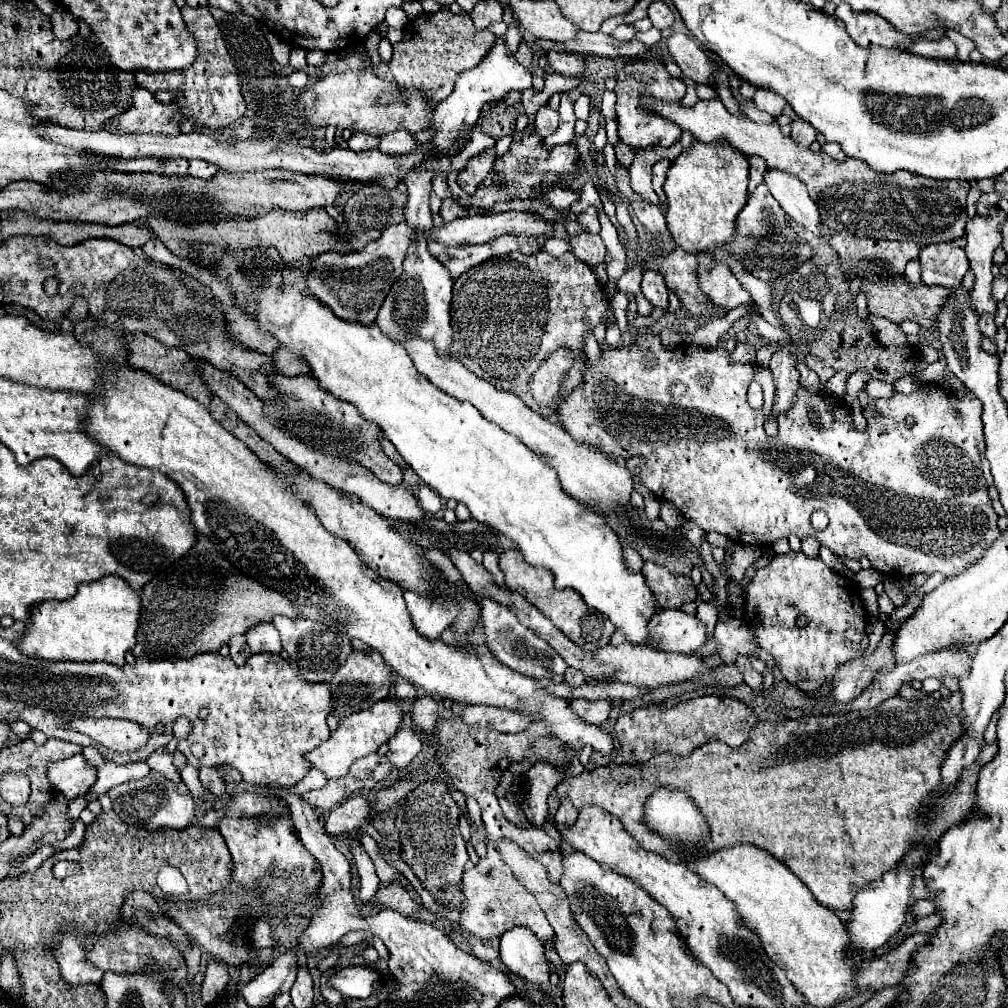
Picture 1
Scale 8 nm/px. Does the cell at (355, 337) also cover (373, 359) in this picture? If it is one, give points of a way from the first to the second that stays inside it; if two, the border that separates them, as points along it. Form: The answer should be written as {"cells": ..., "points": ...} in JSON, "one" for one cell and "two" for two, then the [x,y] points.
{"cells":"one","points":[[366,348]]}

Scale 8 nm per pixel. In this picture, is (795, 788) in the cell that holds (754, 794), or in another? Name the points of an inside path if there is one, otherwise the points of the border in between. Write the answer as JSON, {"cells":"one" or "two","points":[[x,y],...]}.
{"cells":"one","points":[[776,798]]}

